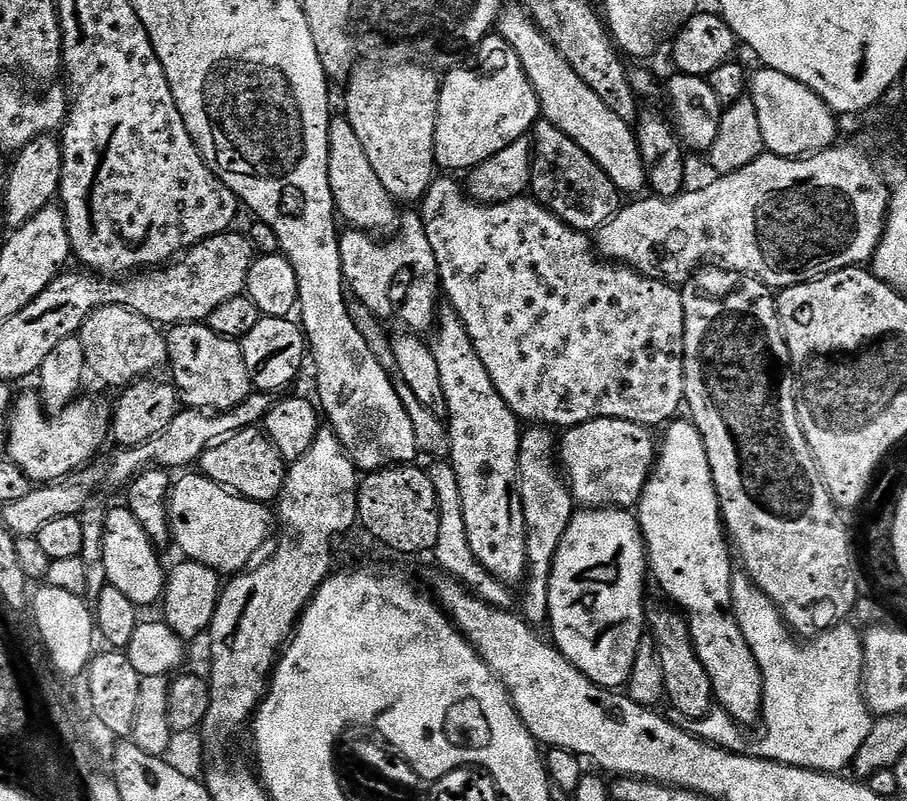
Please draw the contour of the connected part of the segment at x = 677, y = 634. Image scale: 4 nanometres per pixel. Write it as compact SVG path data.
M675 607L652 608L646 612L646 628L656 645L656 656L664 679L664 696L673 704L688 722L700 720L714 708L710 674L694 650L690 626L683 611Z

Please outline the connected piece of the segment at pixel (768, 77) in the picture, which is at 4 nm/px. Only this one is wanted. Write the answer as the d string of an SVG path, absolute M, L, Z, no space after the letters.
M763 66L757 69L750 76L750 99L754 102L754 110L758 112L758 126L762 126L764 147L771 155L799 158L837 143L837 113L830 111L826 102L814 94L814 90L802 86L802 82L794 82L794 78L786 78L786 74L778 74L778 70Z

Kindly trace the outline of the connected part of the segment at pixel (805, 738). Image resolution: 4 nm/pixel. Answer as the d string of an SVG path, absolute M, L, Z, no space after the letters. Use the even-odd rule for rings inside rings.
M736 574L732 577L732 613L736 616L738 626L742 630L742 634L746 638L746 642L750 646L750 650L754 654L754 658L758 662L758 666L762 670L762 678L764 679L764 710L762 713L762 725L764 724L764 737L757 742L754 748L755 755L762 757L763 760L773 760L779 764L789 764L795 768L809 768L815 772L831 772L840 774L845 771L844 767L851 765L855 761L858 750L866 742L866 738L870 738L870 730L874 723L874 714L868 708L868 703L864 700L864 642L861 633L855 632L851 628L851 623L845 622L837 624L829 632L822 632L819 636L813 636L807 642L801 642L794 638L787 624L784 622L783 616L774 606L772 602L755 584L748 579L747 575Z

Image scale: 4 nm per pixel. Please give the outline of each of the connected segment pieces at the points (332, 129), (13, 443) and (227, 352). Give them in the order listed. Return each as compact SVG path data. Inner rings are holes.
M347 118L333 119L328 126L328 177L339 219L348 223L345 225L369 234L380 234L376 232L384 232L391 224L393 227L397 223L397 201L393 200L386 186L382 186L378 174L374 174L374 166L370 166L370 158L366 158L366 150L362 150L362 141L358 134L354 134L354 126L350 126Z
M35 391L24 392L15 397L11 413L8 418L8 435L6 456L13 460L32 480L33 485L49 484L51 480L60 480L77 470L83 469L89 463L92 451L99 446L100 440L108 440L110 436L110 408L100 400L84 400L77 398L61 412L51 416L45 412L39 395Z
M207 323L178 324L166 332L168 364L172 368L171 383L175 384L178 400L185 409L203 410L209 414L236 408L254 389L248 377L240 344L214 334Z

